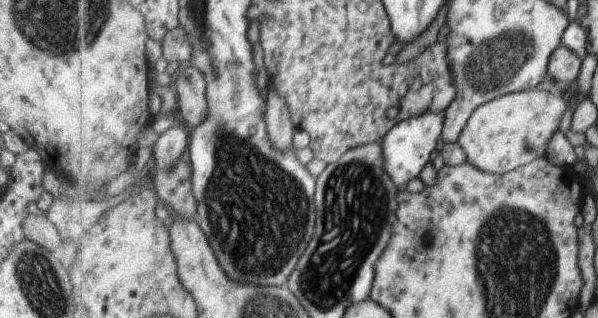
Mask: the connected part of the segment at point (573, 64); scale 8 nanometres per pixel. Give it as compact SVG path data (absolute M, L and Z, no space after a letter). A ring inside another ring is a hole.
M564 43L553 52L552 59L548 65L548 75L554 79L557 87L561 90L567 85L573 85L581 73L582 57L579 57L572 49Z

